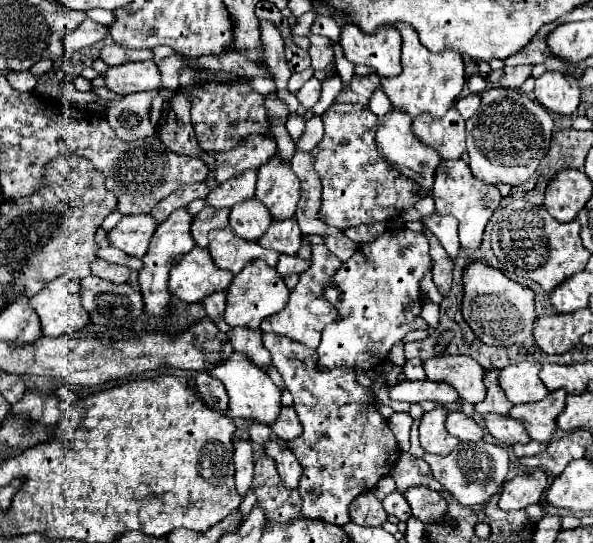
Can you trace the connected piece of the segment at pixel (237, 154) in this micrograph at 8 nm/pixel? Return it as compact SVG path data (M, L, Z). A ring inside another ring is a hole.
M252 135L240 147L226 153L216 153L216 179L218 183L240 175L246 169L260 169L276 153L276 141L266 135Z

